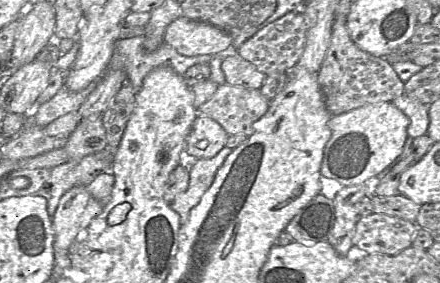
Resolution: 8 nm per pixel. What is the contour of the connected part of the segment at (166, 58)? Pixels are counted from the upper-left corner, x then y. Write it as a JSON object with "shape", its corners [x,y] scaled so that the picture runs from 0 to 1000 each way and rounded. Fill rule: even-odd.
{"shape":[[[327,127],[268,138],[245,233],[245,247],[282,251],[289,286],[302,304],[307,325],[323,307],[332,265],[366,230],[389,237],[414,269],[430,237],[452,223],[475,226],[486,201],[486,194],[441,201],[409,194],[375,148],[357,177],[334,184],[325,148]]]}

